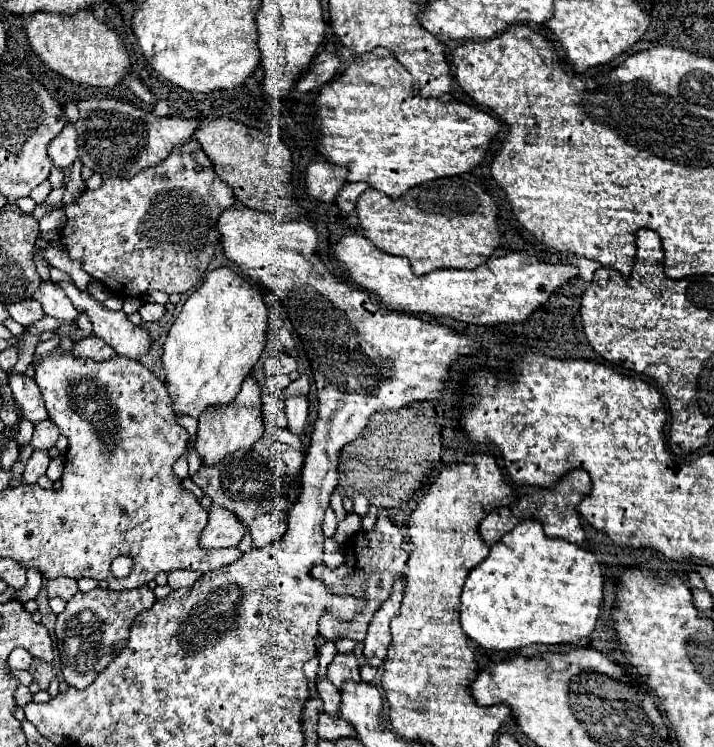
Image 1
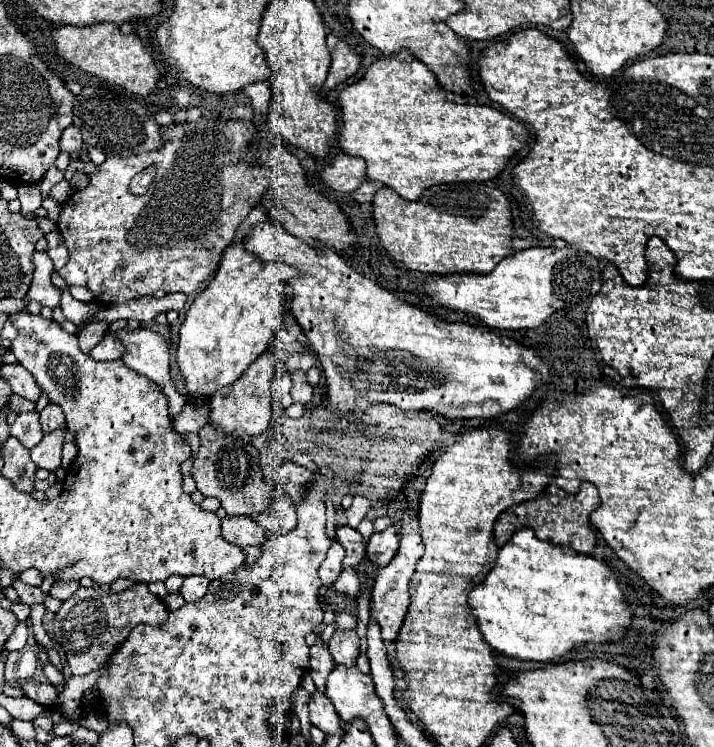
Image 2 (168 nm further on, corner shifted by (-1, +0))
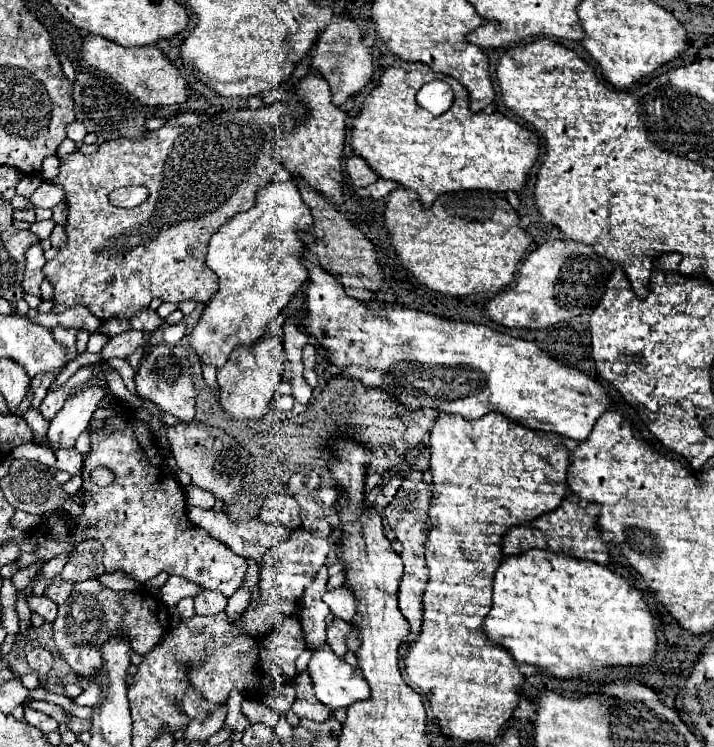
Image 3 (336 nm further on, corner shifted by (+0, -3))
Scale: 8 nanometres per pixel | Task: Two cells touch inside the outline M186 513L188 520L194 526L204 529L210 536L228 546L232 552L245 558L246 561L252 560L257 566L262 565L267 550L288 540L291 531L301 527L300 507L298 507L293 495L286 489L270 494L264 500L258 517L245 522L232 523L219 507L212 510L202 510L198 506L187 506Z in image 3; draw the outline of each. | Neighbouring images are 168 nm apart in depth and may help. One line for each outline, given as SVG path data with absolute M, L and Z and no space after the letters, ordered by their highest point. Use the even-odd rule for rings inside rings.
M286 489L270 494L264 500L257 518L265 523L281 524L289 531L301 527L300 507Z
M187 506L186 513L188 520L194 526L204 529L210 536L228 546L232 552L235 552L241 558L245 558L246 561L252 560L257 566L262 565L267 550L270 550L270 548L277 544L282 544L291 535L291 531L284 528L281 524L265 523L258 518L232 523L228 516L226 516L226 513L222 512L219 507L212 510L202 510L198 506Z

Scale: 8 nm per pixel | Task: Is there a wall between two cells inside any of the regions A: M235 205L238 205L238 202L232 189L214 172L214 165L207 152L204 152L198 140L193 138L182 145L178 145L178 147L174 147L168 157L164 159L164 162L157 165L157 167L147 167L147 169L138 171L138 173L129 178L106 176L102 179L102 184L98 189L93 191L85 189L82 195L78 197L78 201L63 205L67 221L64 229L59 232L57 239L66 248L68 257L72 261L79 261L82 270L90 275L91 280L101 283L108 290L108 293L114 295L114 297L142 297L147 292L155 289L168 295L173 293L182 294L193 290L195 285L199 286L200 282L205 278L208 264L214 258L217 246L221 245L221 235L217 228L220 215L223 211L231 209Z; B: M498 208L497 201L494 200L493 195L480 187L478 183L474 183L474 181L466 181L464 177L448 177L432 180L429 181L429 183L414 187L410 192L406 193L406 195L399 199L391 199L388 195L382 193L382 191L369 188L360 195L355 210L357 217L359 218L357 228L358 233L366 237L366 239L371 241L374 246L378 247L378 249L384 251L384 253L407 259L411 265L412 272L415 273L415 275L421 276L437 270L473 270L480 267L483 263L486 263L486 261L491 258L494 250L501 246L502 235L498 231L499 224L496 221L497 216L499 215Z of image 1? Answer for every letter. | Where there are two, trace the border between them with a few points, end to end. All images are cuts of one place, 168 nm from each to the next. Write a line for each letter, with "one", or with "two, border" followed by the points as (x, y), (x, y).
A: one
B: one

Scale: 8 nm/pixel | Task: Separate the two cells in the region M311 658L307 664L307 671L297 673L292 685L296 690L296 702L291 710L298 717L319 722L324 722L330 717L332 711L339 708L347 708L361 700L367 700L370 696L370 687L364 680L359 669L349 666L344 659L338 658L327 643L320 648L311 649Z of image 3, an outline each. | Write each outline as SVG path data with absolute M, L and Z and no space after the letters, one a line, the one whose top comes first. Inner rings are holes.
M327 643L310 651L311 658L307 664L307 672L311 678L314 694L321 704L324 704L330 711L335 711L339 708L347 708L350 704L361 700L367 700L370 696L370 687L358 668L355 669L344 659L338 658Z
M307 671L297 673L292 685L296 690L296 702L291 706L291 710L298 717L313 720L317 723L328 720L332 711L325 707L324 704L321 704L320 700L316 698L311 678Z

